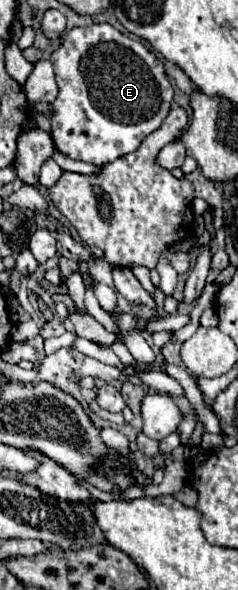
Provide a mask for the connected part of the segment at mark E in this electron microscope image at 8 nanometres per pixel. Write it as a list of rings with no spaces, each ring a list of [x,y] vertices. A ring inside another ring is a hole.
[[[91,24],[65,32],[63,44],[51,54],[51,64],[59,86],[59,94],[51,102],[51,138],[55,146],[73,160],[83,160],[95,166],[113,162],[119,156],[137,150],[141,140],[155,132],[169,114],[173,88],[163,70],[163,62],[141,42],[131,40],[111,24]]]

